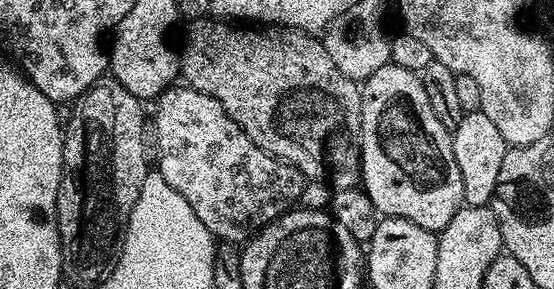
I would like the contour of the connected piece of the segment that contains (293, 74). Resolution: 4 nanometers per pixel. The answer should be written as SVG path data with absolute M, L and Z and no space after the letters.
M219 17L194 19L187 26L184 44L178 47L180 74L187 86L214 97L254 145L297 167L305 180L323 179L335 190L350 189L360 183L361 84L346 77L330 61L323 42L315 34L293 27L241 25Z

